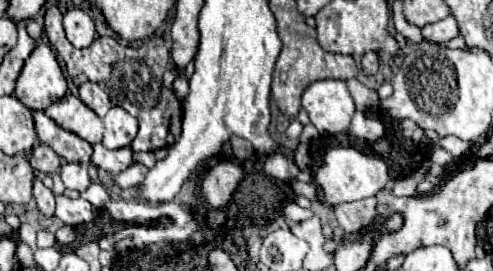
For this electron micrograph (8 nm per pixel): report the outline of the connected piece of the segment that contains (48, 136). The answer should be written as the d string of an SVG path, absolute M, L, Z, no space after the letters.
M33 110L33 120L35 120L37 138L41 144L47 144L49 148L53 148L67 162L89 164L89 158L93 154L93 146L89 142L57 126L49 116L45 116L43 110Z

